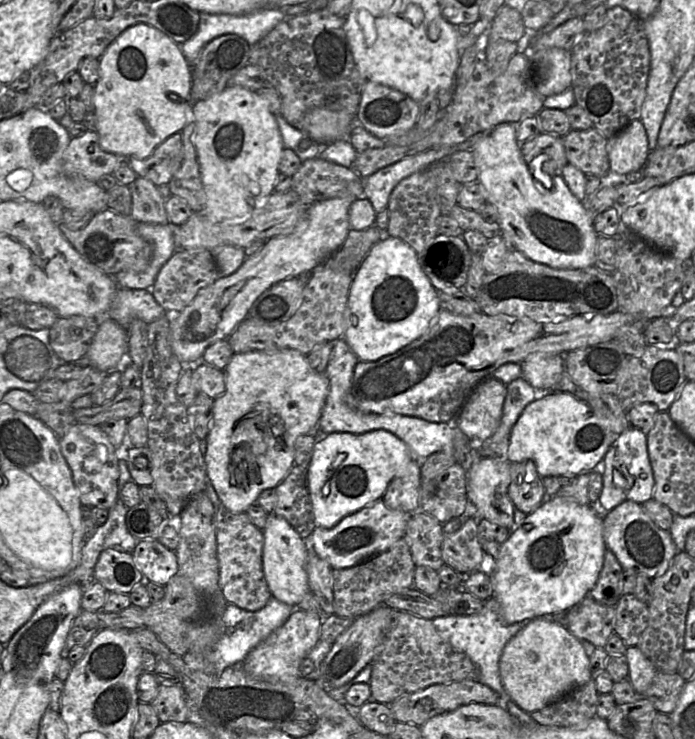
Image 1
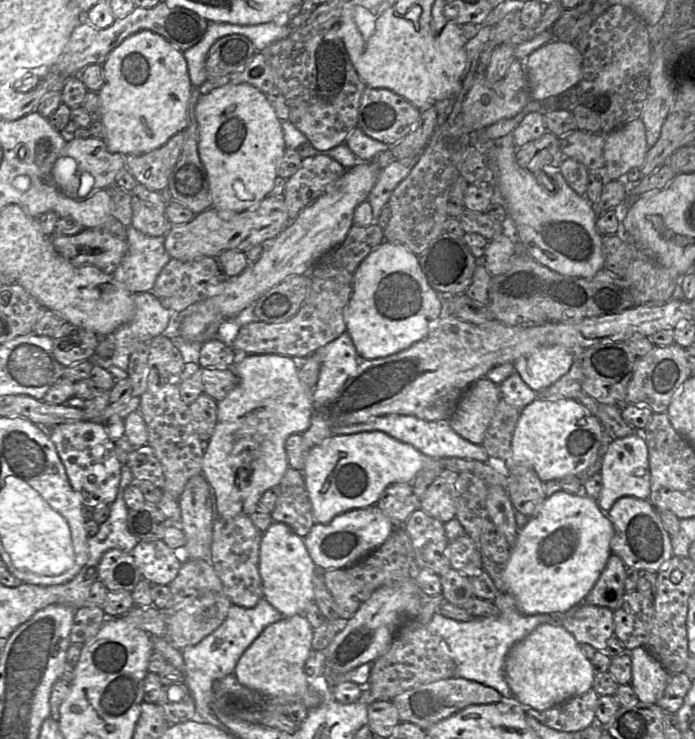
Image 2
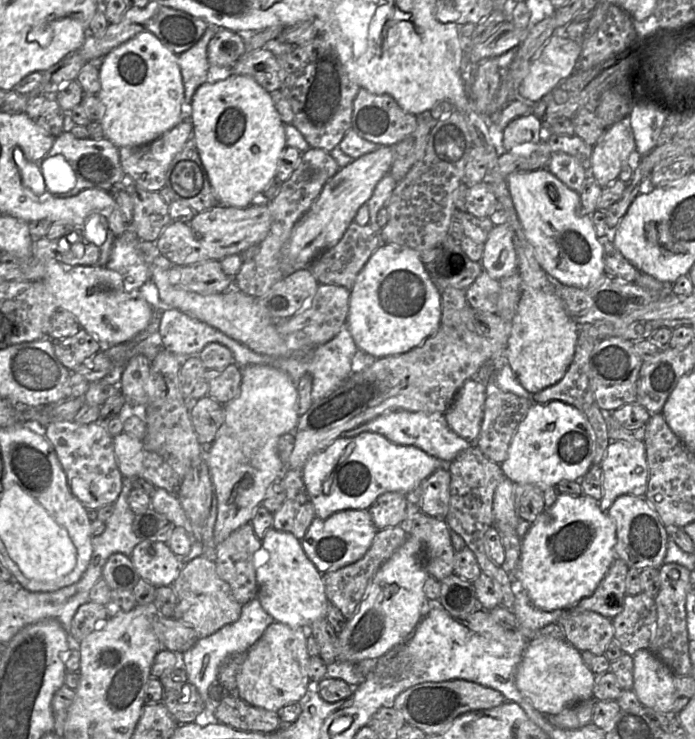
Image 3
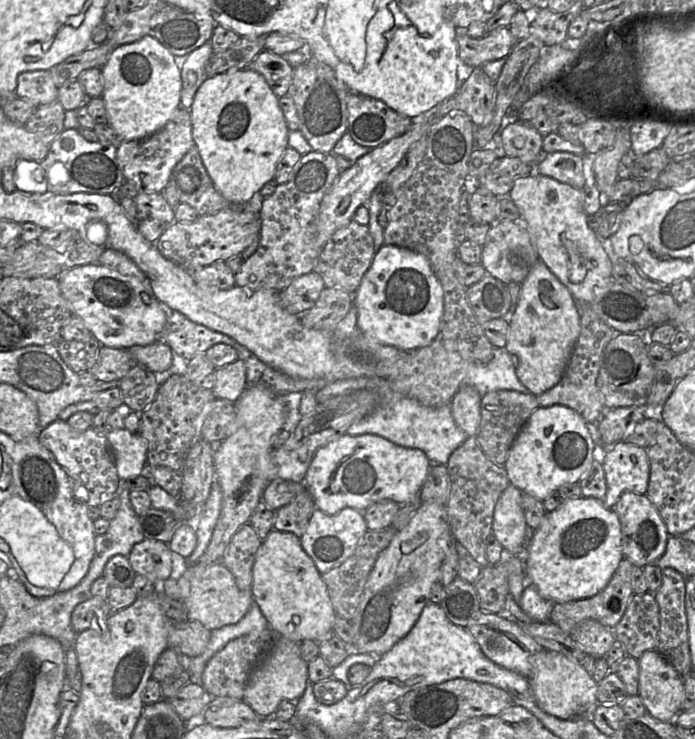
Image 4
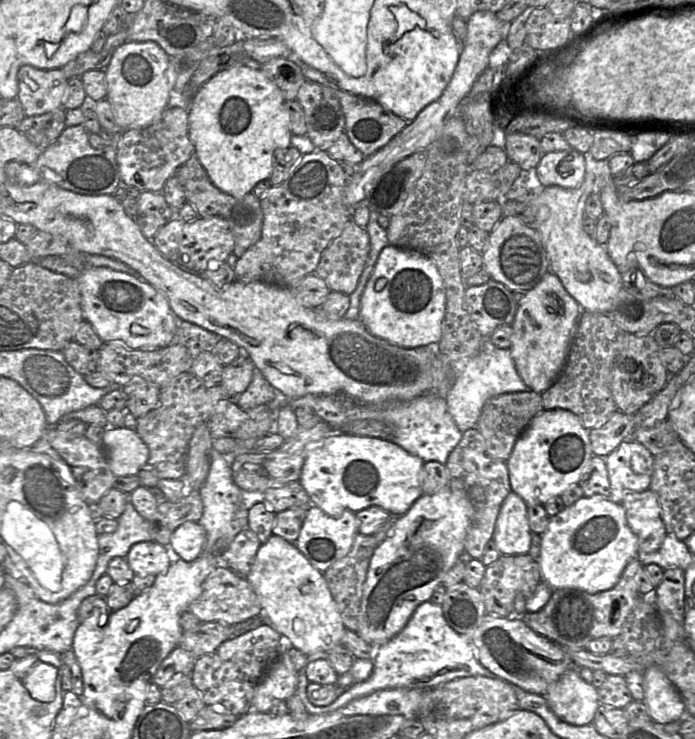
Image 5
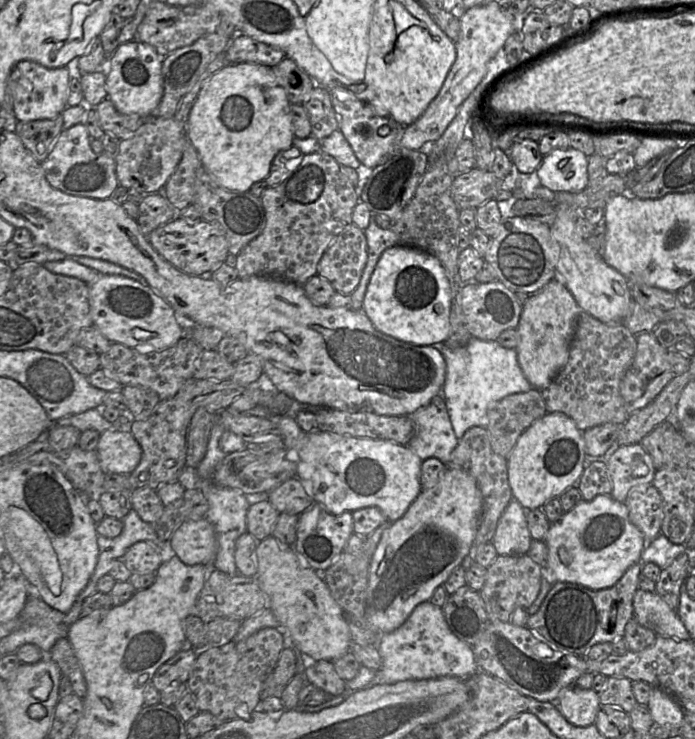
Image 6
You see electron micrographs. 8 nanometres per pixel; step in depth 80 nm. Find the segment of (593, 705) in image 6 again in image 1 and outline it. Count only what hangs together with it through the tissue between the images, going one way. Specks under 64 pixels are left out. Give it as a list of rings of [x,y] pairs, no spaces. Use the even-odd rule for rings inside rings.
[[[537,617],[505,645],[499,662],[504,689],[522,710],[532,713],[560,700],[592,678],[589,657],[581,641],[552,620]]]

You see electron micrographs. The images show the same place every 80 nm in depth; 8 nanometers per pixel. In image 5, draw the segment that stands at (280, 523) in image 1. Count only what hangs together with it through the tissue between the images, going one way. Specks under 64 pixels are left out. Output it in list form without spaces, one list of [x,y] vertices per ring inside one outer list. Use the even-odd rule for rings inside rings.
[[[272,534],[259,547],[249,575],[246,577],[260,605],[261,616],[286,643],[315,660],[342,644],[345,633],[338,606],[324,574],[316,569],[294,543]]]

